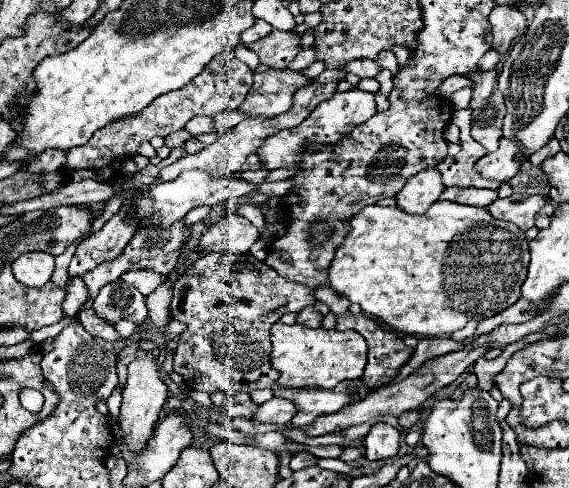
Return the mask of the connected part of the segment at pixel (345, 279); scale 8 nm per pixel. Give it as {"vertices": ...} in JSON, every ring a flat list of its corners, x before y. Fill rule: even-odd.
{"vertices":[[436,201,424,215,410,215,398,207,368,205,352,217,350,233,328,271,328,287,360,303,366,315,382,319,404,335,444,337,464,329,470,319,482,321,508,309,520,299,530,251,524,231,506,221,496,221,486,209]]}

